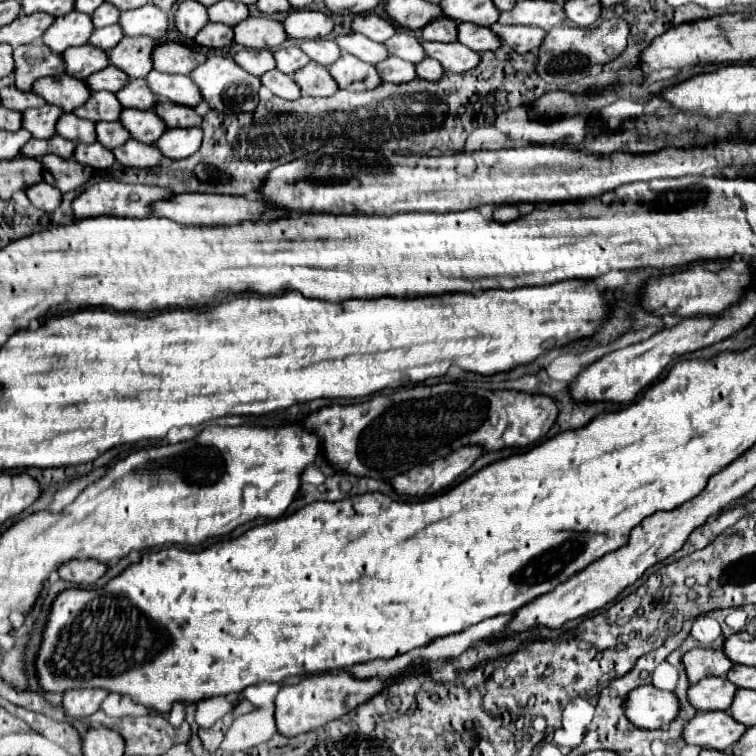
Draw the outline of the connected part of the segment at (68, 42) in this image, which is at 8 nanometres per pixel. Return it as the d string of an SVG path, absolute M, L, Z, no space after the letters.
M78 10L70 12L70 16L60 16L54 20L50 30L46 30L44 42L58 54L62 54L70 46L80 46L90 40L94 32L92 18Z

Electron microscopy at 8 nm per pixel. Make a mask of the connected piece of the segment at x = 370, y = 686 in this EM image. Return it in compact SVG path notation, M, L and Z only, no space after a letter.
M330 672L330 674L314 674L310 678L300 680L292 686L282 686L276 696L276 728L282 736L298 736L302 732L316 730L330 720L344 716L348 710L358 704L370 700L370 696L378 694L386 682L380 680L358 680L348 672Z

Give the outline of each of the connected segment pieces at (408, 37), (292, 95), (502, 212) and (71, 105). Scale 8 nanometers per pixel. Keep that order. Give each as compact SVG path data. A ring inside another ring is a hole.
M398 32L394 34L388 42L386 42L386 48L392 56L398 56L402 60L408 60L412 64L418 64L420 60L426 58L426 50L422 46L422 40L412 36L412 34L406 34L406 32Z
M270 70L266 72L262 78L262 84L266 88L270 88L278 98L286 98L286 100L298 100L302 96L302 90L298 88L298 84L294 82L292 76L280 72L280 70Z
M505 206L498 209L494 214L494 220L505 224L514 221L519 216L519 212L515 207Z
M56 74L36 80L34 92L42 96L48 104L64 108L64 112L74 112L78 106L86 104L86 100L92 96L86 82L68 74Z

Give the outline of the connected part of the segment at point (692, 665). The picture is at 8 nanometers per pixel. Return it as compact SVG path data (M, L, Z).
M694 648L684 654L682 662L692 684L706 676L726 676L726 672L734 666L730 658L724 654L724 650L712 648Z

